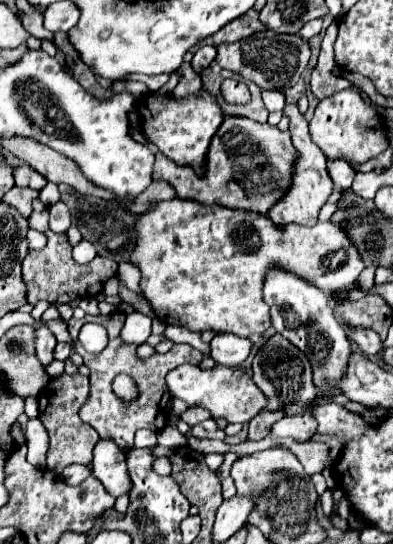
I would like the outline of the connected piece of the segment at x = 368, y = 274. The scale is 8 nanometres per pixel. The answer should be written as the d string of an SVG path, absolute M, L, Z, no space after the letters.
M376 265L366 267L366 269L362 271L362 275L360 275L356 287L358 287L358 289L370 289L372 283L374 283L374 273L376 273Z

